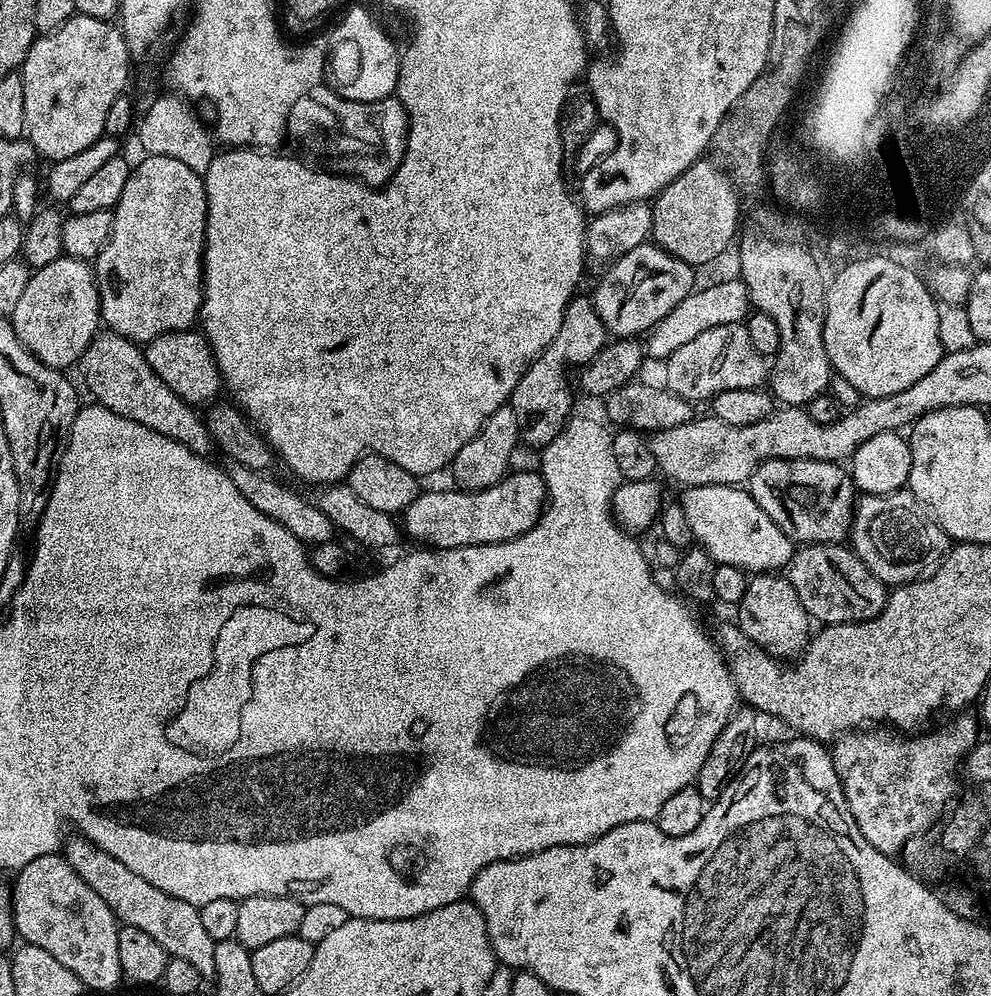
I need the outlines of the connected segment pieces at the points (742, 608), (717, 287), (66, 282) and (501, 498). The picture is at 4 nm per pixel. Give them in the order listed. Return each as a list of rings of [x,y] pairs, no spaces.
[[[771,572],[753,575],[746,586],[746,594],[742,594],[738,611],[738,623],[746,638],[750,638],[763,652],[769,652],[771,656],[795,658],[808,645],[810,617],[798,600],[798,594],[787,575]]]
[[[733,278],[733,280],[720,280],[717,284],[708,284],[697,287],[688,293],[662,322],[658,322],[652,327],[652,331],[646,336],[646,352],[657,362],[667,360],[674,350],[679,350],[686,342],[691,342],[698,338],[705,330],[710,330],[714,326],[726,326],[727,324],[744,324],[750,315],[750,301],[748,298],[748,288],[743,280]]]
[[[59,256],[50,266],[42,266],[33,271],[30,282],[26,282],[26,290],[14,306],[11,314],[14,334],[39,360],[46,362],[46,366],[68,370],[68,367],[79,365],[80,356],[90,346],[90,342],[101,331],[100,295],[96,289],[96,273],[93,265],[87,260],[79,260],[73,256]]]
[[[509,471],[498,483],[486,489],[476,491],[453,490],[454,492],[421,491],[414,502],[402,513],[402,532],[405,537],[417,540],[417,545],[430,548],[457,548],[458,546],[482,546],[510,542],[510,538],[518,538],[526,534],[538,522],[546,503],[544,480],[539,471],[515,472]]]

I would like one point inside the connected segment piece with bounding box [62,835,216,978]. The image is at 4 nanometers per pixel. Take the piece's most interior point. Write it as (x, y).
(176, 925)

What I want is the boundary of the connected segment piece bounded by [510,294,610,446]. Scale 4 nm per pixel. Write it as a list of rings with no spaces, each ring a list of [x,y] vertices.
[[[577,294],[566,306],[566,314],[562,318],[562,326],[558,326],[558,334],[554,334],[554,342],[542,350],[542,354],[522,374],[518,386],[514,386],[510,405],[520,423],[520,434],[525,444],[543,446],[564,428],[573,415],[572,392],[568,389],[568,364],[583,366],[593,360],[605,344],[609,343],[610,333],[604,329],[602,318],[598,318],[598,310],[592,304],[591,295]]]

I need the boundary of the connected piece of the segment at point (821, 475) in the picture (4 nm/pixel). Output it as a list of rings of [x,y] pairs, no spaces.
[[[767,460],[754,470],[746,491],[794,542],[840,544],[849,539],[858,489],[847,467],[830,460]]]

